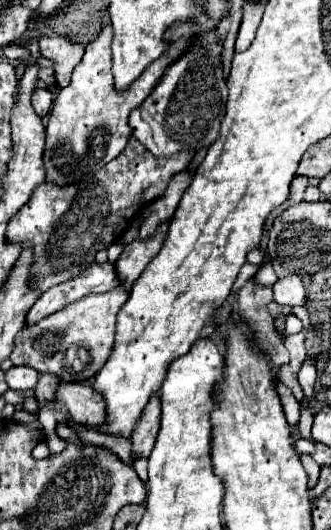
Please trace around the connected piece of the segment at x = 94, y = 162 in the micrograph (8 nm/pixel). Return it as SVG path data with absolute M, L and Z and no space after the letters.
M186 21L174 23L164 35L164 41L170 45L168 51L158 61L154 61L154 65L150 65L138 77L138 81L134 81L134 85L130 85L130 89L126 89L124 93L118 93L114 89L110 41L112 41L112 25L106 25L98 33L98 37L86 45L84 59L80 61L78 67L74 67L72 83L66 89L60 89L56 95L46 127L46 147L44 147L46 181L54 181L56 185L78 183L82 177L94 175L108 161L112 161L122 153L130 137L128 125L130 109L140 107L144 99L150 95L150 89L158 85L166 69L174 61L178 61L182 53L186 53L190 41L194 41L194 25Z

